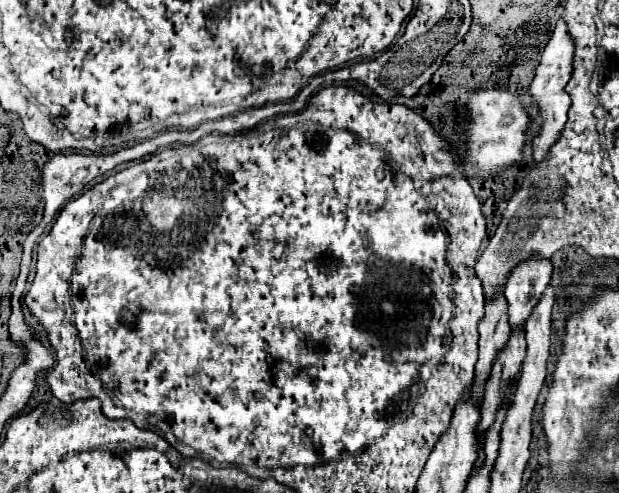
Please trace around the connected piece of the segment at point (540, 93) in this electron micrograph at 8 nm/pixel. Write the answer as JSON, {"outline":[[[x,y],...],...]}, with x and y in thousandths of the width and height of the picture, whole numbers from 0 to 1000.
{"outline":[[[901,39],[901,51],[895,55],[895,71],[889,75],[889,87],[882,87],[876,112],[872,112],[872,132],[866,140],[866,156],[856,172],[856,189],[859,197],[869,205],[872,221],[876,221],[876,241],[879,241],[879,254],[876,254],[876,266],[863,278],[863,339],[869,331],[876,331],[879,323],[885,323],[885,310],[889,302],[901,290],[905,282],[905,270],[918,245],[918,221],[924,213],[921,205],[921,193],[911,185],[914,168],[921,164],[921,152],[924,152],[924,120],[927,120],[927,79],[921,75],[918,67],[918,51],[908,39]]]}

